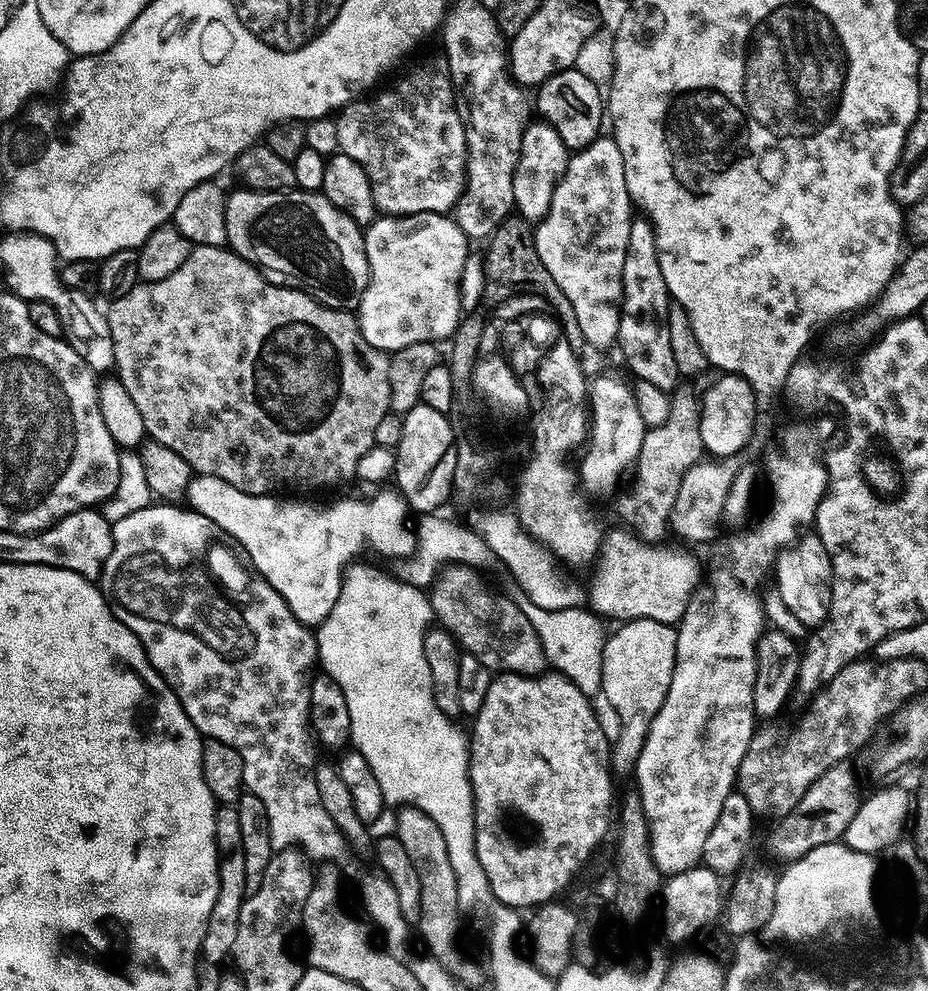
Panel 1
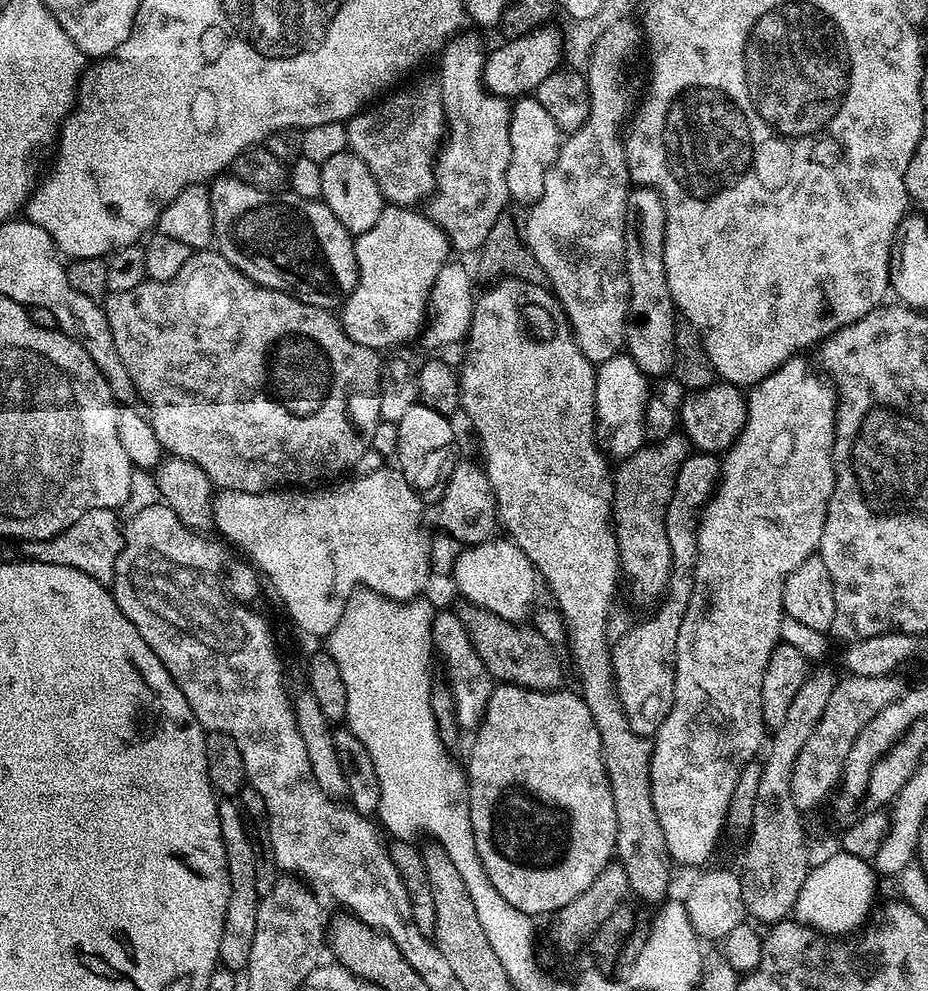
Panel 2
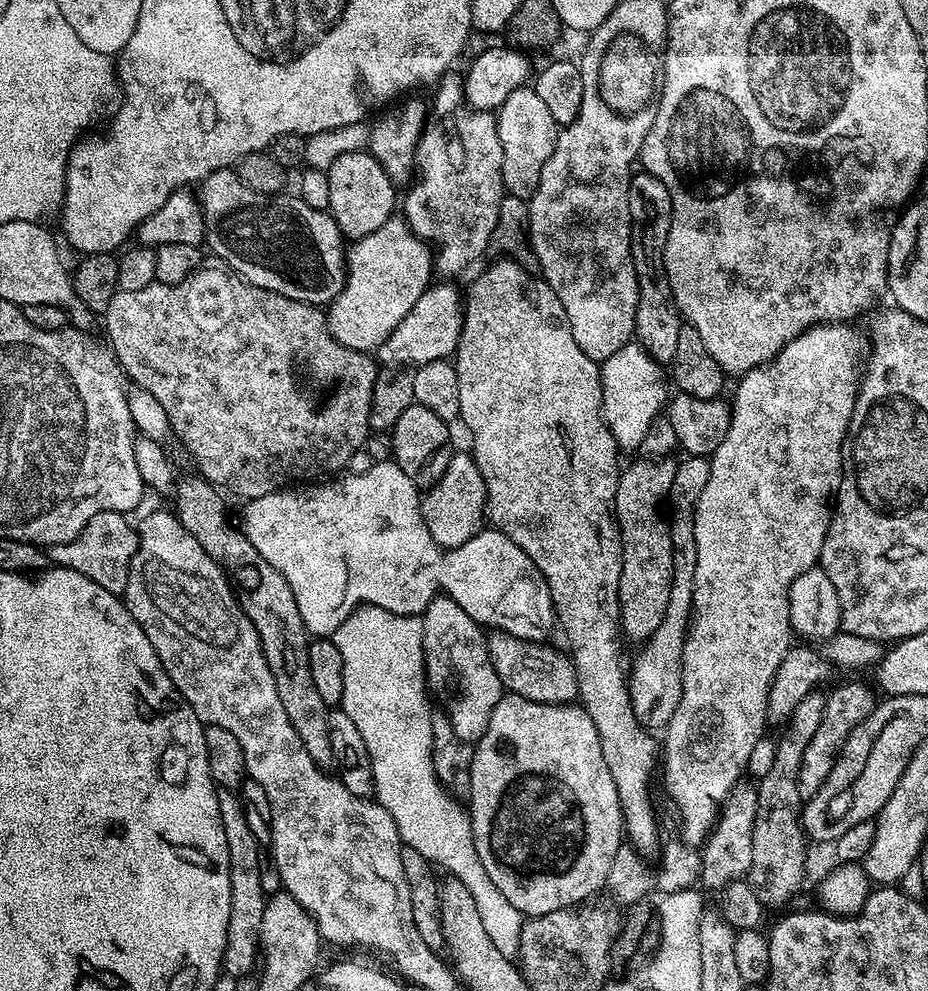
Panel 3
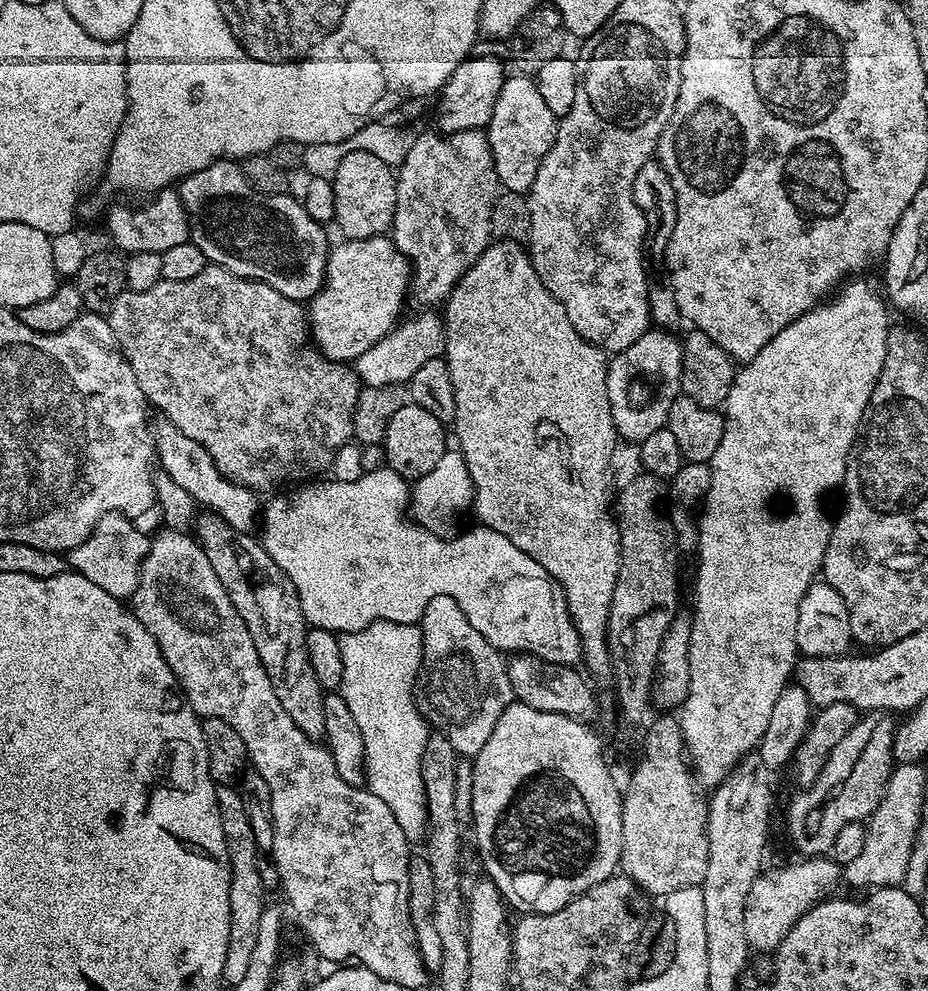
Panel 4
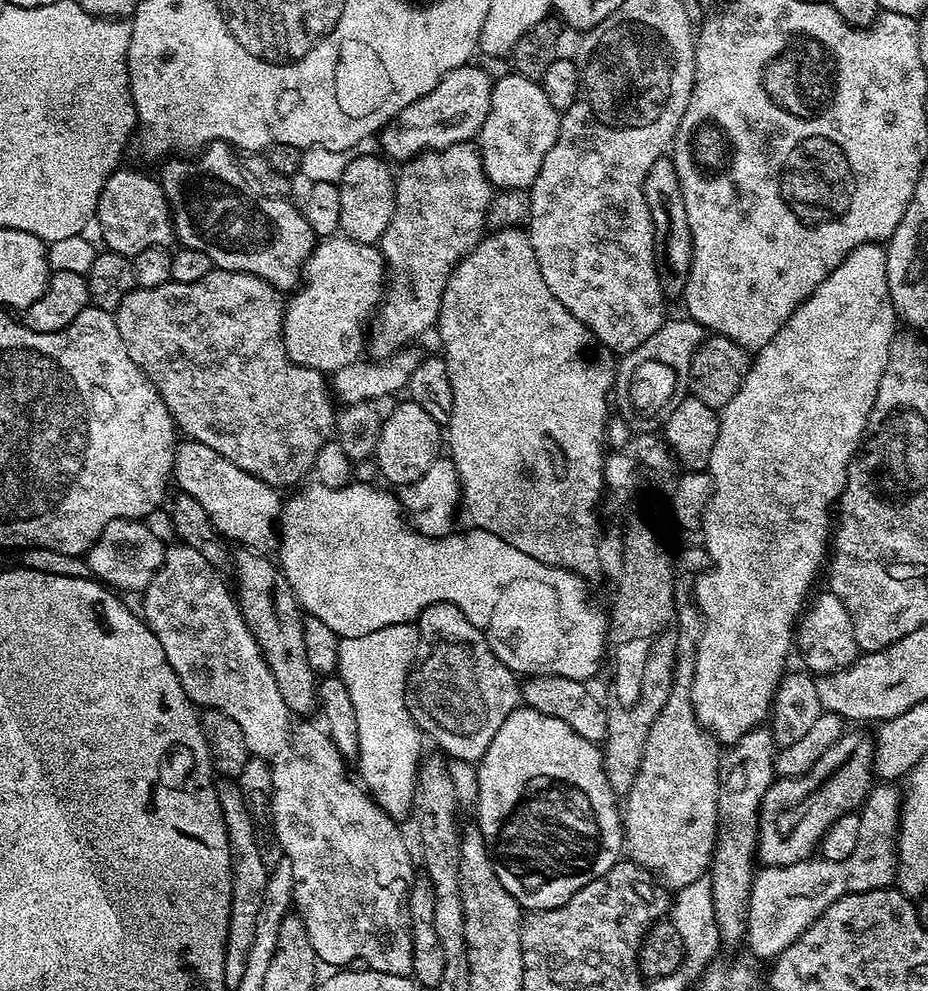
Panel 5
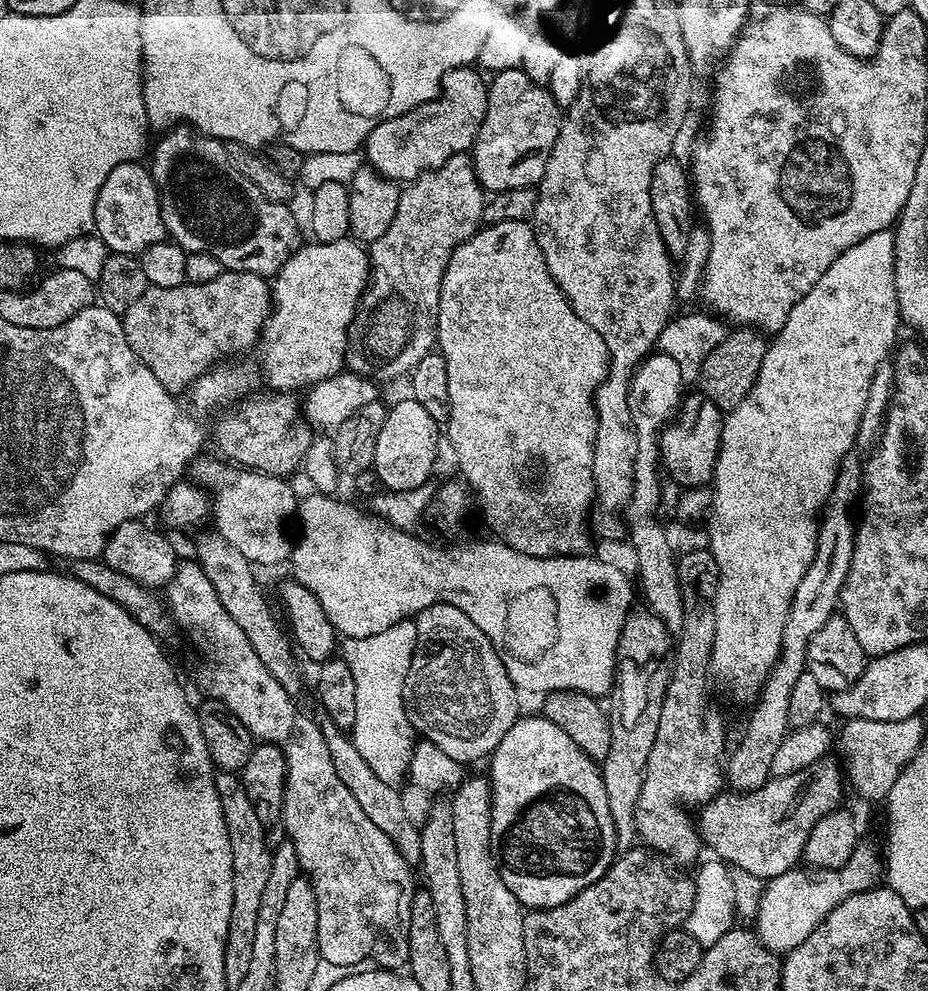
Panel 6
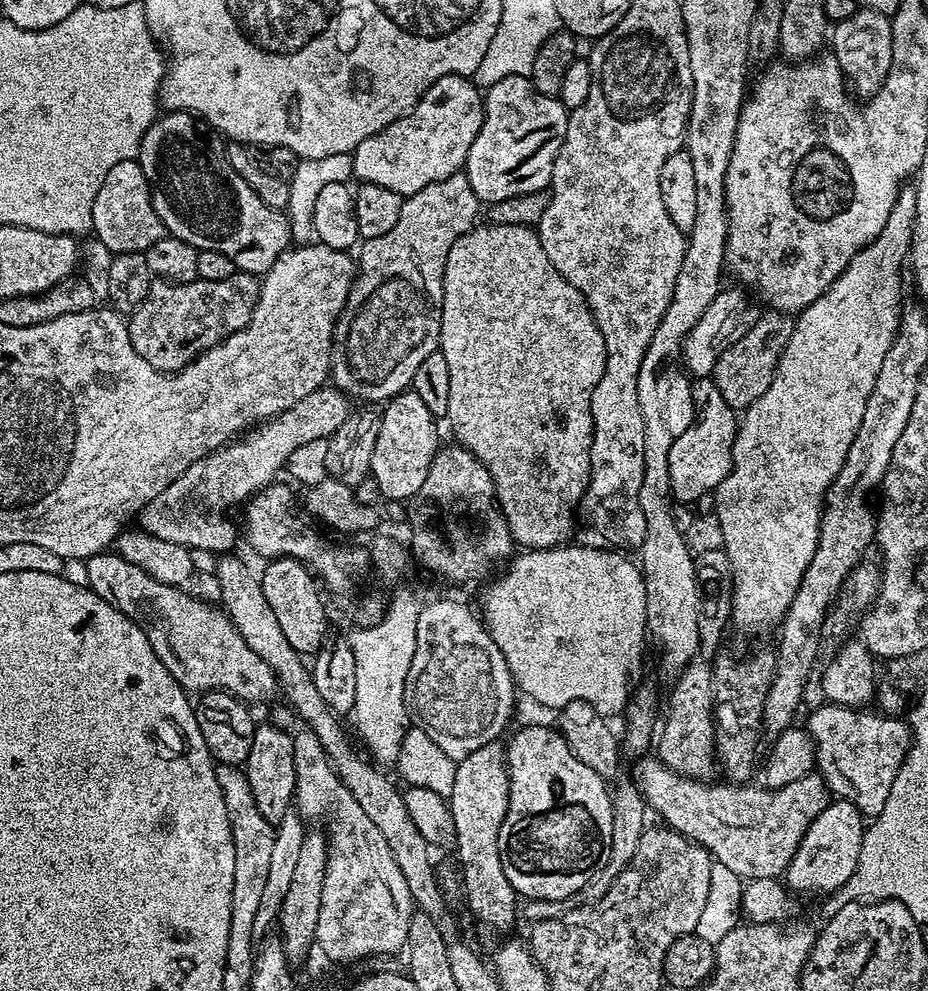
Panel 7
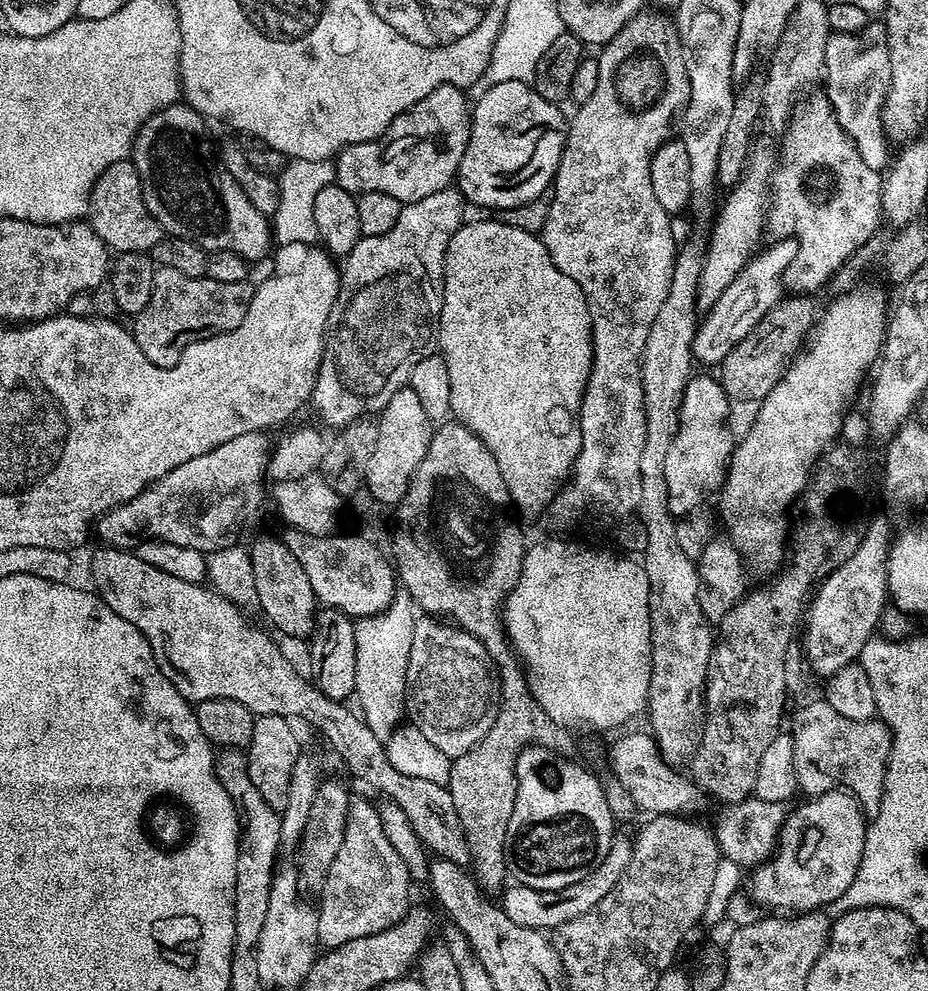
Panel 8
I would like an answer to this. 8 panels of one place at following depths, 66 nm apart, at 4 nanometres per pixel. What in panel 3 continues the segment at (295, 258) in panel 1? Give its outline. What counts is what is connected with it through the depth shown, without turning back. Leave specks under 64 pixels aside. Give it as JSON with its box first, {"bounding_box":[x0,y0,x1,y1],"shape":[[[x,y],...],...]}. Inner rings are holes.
{"bounding_box":[198,168,346,306],"shape":[[[220,168],[212,172],[198,184],[198,199],[204,215],[204,244],[220,259],[217,261],[223,262],[237,276],[243,276],[254,286],[307,304],[327,306],[344,288],[346,241],[327,211],[306,206],[299,195],[288,195],[263,196],[252,192],[232,168]]]}

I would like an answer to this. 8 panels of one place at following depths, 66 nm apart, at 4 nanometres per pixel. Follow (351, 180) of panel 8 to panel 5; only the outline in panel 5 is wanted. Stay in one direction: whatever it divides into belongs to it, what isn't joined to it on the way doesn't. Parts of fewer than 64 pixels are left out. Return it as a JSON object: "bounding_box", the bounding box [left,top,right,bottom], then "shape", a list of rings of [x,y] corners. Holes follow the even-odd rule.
{"bounding_box":[378,62,494,162],"shape":[[[469,62],[462,65],[461,68],[450,70],[434,86],[434,90],[430,90],[430,94],[426,94],[410,106],[406,106],[398,113],[395,120],[384,125],[378,139],[380,139],[381,146],[384,147],[383,155],[389,161],[407,162],[422,152],[441,152],[443,148],[449,148],[455,144],[469,143],[479,133],[482,122],[486,122],[486,114],[490,110],[490,94],[494,80],[493,77],[488,77],[482,69],[475,68],[474,65],[475,63]]]}

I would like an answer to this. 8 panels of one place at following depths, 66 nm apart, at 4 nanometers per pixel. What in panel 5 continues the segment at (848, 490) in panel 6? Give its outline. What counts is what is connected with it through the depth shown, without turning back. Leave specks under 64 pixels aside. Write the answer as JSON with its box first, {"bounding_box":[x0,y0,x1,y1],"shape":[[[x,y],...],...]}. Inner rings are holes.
{"bounding_box":[710,726,777,945],"shape":[[[761,726],[747,732],[720,758],[719,828],[716,834],[716,848],[712,851],[710,879],[714,914],[720,939],[725,945],[736,944],[746,936],[748,895],[752,892],[752,877],[758,868],[756,841],[760,839],[760,807],[762,798],[766,798],[766,790],[770,790],[772,781],[777,779],[777,751],[771,727]]]}

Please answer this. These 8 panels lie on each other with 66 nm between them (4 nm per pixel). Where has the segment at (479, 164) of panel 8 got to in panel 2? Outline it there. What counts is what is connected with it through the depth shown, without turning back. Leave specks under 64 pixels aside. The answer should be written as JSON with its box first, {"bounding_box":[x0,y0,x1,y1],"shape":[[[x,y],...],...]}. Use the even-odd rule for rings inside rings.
{"bounding_box":[506,98,562,206],"shape":[[[535,98],[517,99],[511,109],[512,153],[510,166],[506,170],[506,186],[509,197],[515,203],[517,200],[523,206],[531,206],[538,202],[538,198],[542,198],[542,190],[546,190],[546,174],[560,153],[562,133],[554,118],[546,114],[546,109]]]}

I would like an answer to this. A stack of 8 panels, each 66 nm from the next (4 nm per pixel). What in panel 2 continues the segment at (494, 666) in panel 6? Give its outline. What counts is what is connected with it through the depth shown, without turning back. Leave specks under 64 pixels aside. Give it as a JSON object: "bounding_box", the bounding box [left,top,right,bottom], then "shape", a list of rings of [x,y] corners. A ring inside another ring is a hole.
{"bounding_box":[432,611,494,730],"shape":[[[437,611],[432,618],[432,647],[437,653],[444,655],[444,668],[448,671],[446,682],[454,694],[454,710],[461,729],[475,730],[484,721],[486,706],[490,702],[490,694],[494,681],[490,670],[486,670],[486,662],[478,658],[478,650],[474,650],[474,642],[470,642],[470,634],[466,626],[462,626],[459,615],[455,611]]]}

